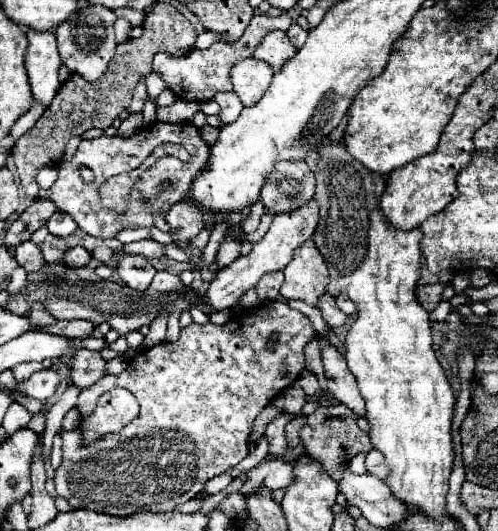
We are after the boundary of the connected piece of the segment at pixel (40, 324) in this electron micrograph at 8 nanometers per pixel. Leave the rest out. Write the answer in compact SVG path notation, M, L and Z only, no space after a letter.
M35 303L33 307L31 307L31 311L29 311L29 315L27 315L27 319L29 319L29 323L31 323L31 327L33 329L45 329L47 325L53 325L57 319L53 317L53 315L49 315L45 309L41 309L41 307L45 307L43 303L39 305L39 303Z

